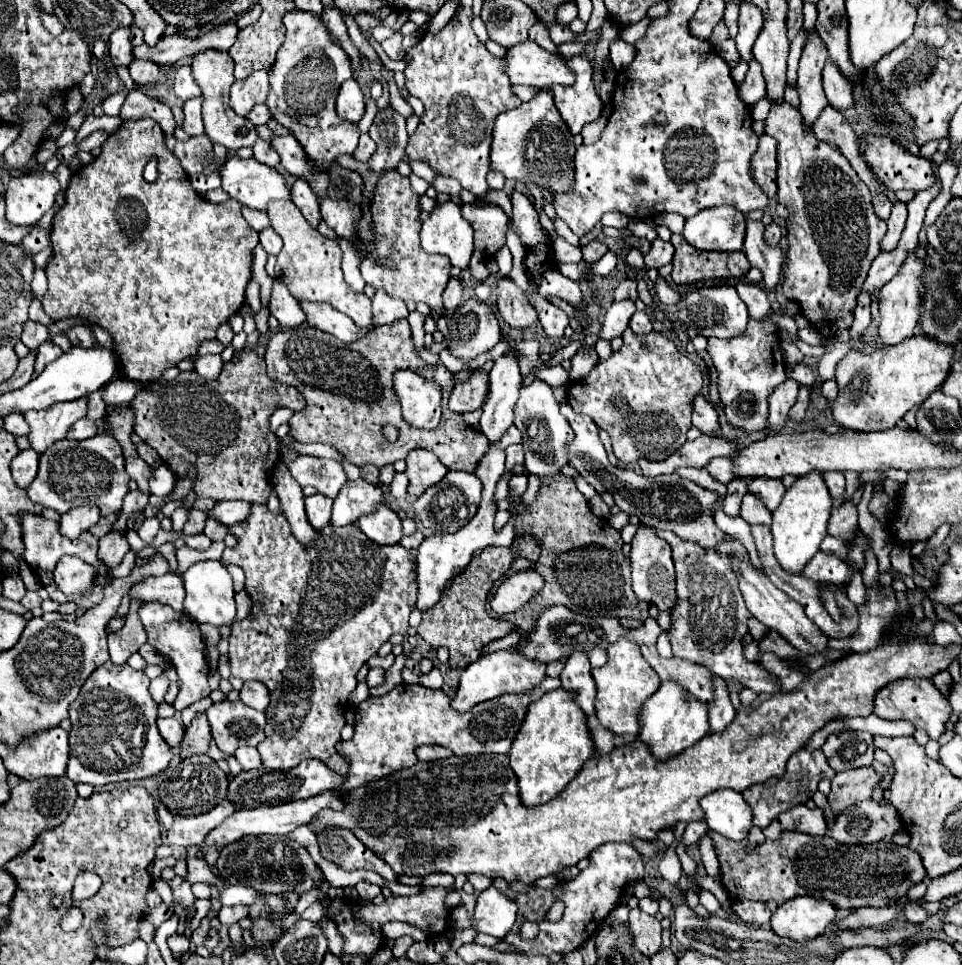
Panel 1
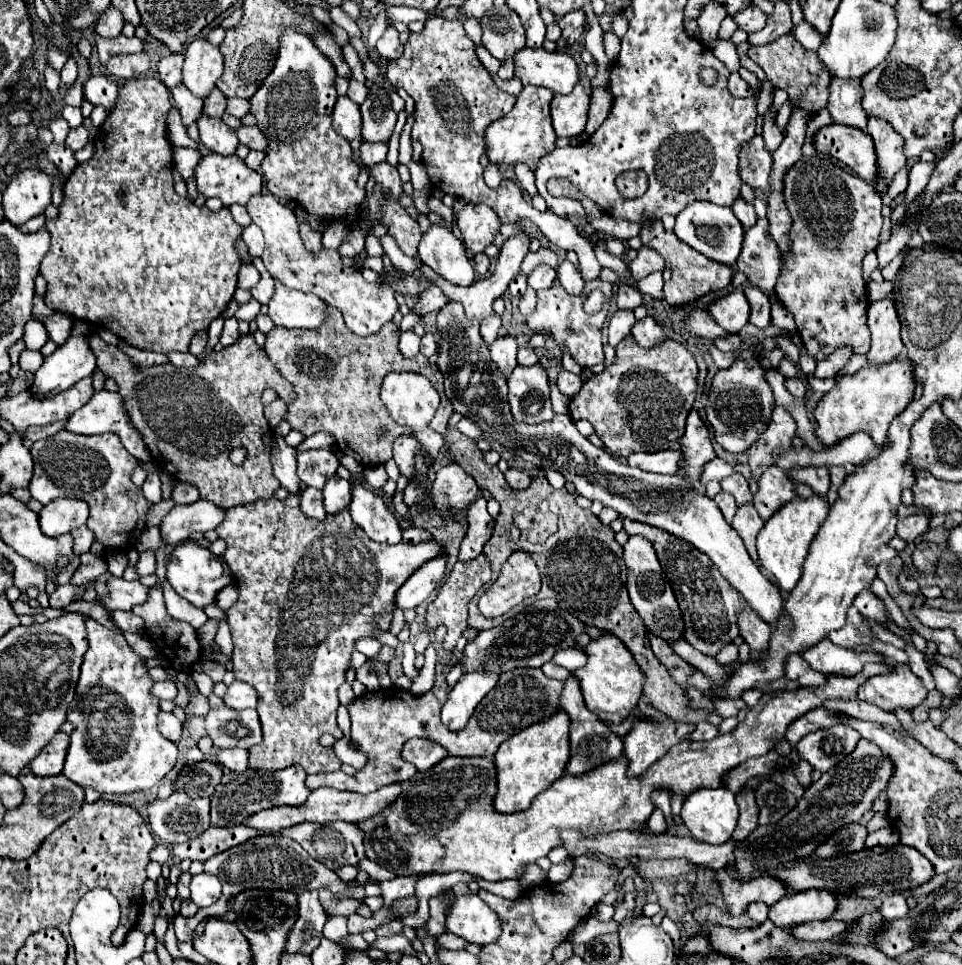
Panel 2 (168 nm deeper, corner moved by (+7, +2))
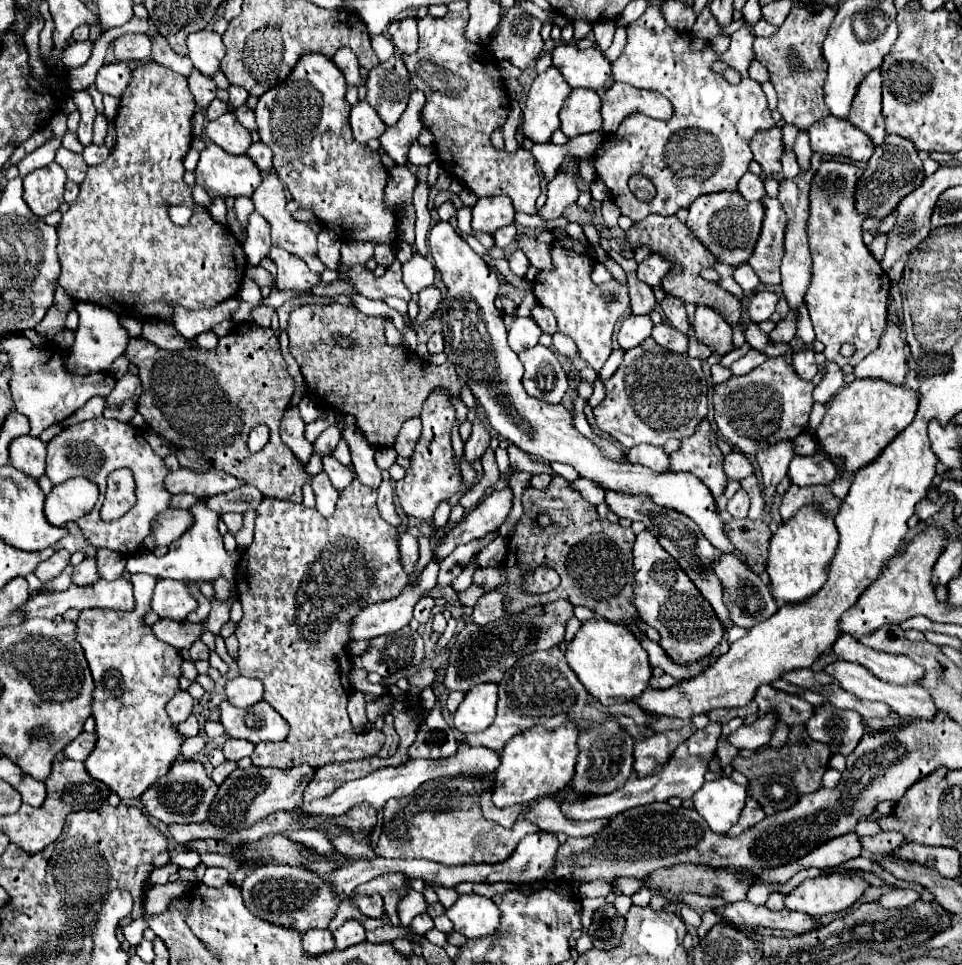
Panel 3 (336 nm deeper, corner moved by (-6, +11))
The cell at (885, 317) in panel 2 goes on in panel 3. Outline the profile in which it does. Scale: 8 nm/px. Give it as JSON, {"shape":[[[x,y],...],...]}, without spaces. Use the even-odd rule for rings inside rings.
{"shape":[[[888,324],[886,332],[880,338],[880,346],[868,354],[856,368],[856,378],[874,378],[888,384],[900,386],[906,376],[906,356],[904,356],[904,338],[900,328]]]}

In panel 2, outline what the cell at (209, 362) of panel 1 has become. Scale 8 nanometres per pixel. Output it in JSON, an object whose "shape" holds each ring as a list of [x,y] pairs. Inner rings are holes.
{"shape":[[[175,353],[175,355],[169,355],[169,361],[175,367],[197,367],[201,363],[199,357],[195,357],[191,353]]]}

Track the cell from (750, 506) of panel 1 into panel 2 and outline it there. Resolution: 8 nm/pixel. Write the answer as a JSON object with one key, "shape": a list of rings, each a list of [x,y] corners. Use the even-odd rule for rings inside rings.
{"shape":[[[739,473],[721,479],[721,487],[723,487],[723,491],[727,491],[727,493],[731,493],[735,497],[737,505],[745,505],[745,503],[749,503],[753,499],[753,495],[749,491],[749,485],[747,485],[747,479],[743,475],[739,475]]]}

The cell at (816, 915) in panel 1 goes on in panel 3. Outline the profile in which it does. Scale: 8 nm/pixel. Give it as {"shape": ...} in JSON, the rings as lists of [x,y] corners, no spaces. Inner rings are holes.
{"shape":[[[828,874],[804,880],[786,896],[786,908],[824,916],[850,908],[870,884],[854,874]]]}

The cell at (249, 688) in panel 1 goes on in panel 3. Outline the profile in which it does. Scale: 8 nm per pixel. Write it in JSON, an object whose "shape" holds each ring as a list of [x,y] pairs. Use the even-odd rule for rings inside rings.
{"shape":[[[236,676],[236,678],[228,680],[228,684],[224,688],[226,700],[236,708],[254,706],[256,702],[262,700],[262,692],[264,692],[264,688],[260,686],[260,682],[256,678],[246,678],[246,676]]]}

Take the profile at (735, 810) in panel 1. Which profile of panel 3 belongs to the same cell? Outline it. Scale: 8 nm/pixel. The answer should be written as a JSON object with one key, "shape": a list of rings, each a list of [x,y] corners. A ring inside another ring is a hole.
{"shape":[[[728,776],[706,782],[694,794],[694,808],[708,822],[710,830],[718,834],[726,834],[738,822],[744,802],[746,788]]]}

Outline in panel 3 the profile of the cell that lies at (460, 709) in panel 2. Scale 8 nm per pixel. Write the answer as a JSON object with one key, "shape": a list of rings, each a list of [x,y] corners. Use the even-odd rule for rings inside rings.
{"shape":[[[496,684],[476,686],[476,690],[468,692],[454,714],[454,726],[462,734],[474,734],[486,730],[496,716]]]}

